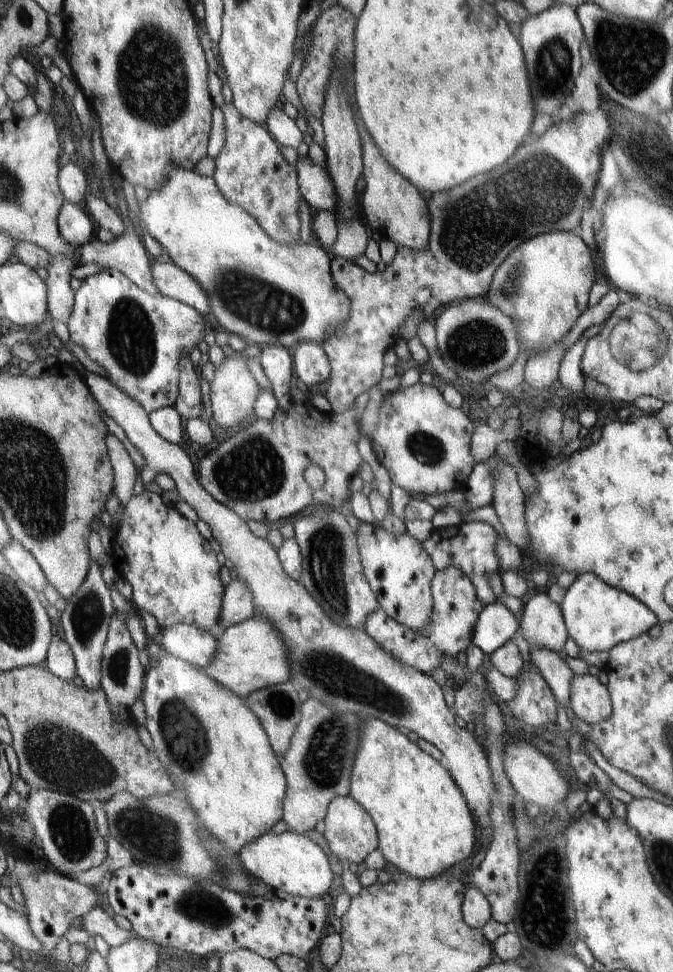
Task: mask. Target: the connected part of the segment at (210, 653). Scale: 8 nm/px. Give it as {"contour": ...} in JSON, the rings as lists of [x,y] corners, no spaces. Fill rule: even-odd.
{"contour":[[[176,623],[157,635],[162,652],[196,667],[206,667],[217,655],[216,635],[187,623]]]}

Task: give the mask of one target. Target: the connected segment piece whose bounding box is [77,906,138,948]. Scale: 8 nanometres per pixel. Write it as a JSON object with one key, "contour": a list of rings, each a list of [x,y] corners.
{"contour":[[[100,906],[78,919],[77,926],[88,932],[91,938],[99,935],[111,948],[121,946],[129,939],[138,937],[134,932],[123,930],[116,925],[113,918],[110,918]]]}

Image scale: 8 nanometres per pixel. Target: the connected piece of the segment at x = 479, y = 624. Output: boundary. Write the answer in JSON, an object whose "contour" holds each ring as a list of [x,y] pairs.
{"contour":[[[496,600],[483,608],[473,629],[471,642],[484,653],[491,654],[519,633],[512,612]]]}

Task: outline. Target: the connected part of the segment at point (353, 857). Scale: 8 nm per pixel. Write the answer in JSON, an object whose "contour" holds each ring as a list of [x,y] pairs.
{"contour":[[[349,795],[336,796],[328,804],[324,820],[324,838],[334,855],[343,861],[357,865],[366,859],[370,851],[378,847],[377,833],[370,816]]]}

